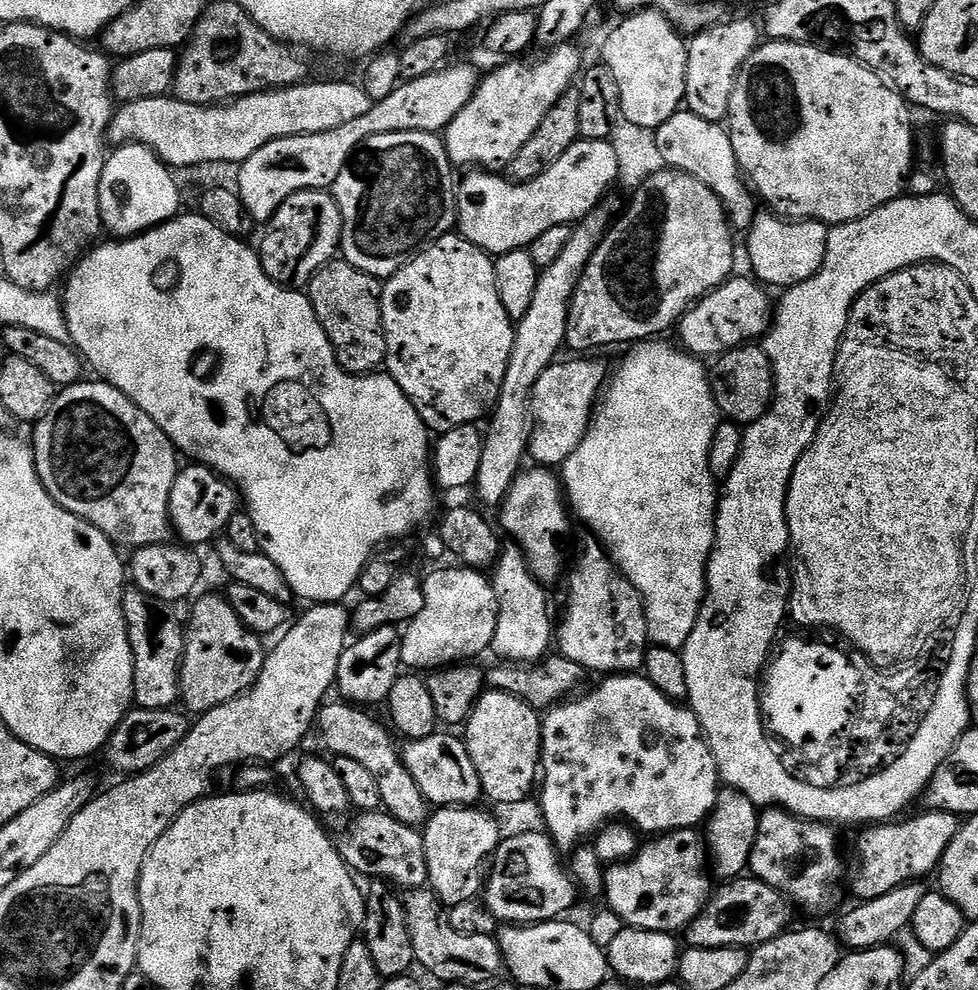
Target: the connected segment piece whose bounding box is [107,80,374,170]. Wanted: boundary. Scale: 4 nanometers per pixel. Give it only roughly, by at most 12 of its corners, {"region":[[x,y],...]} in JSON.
{"region":[[363,83],[120,104],[107,139],[173,170],[243,164],[362,118]]}

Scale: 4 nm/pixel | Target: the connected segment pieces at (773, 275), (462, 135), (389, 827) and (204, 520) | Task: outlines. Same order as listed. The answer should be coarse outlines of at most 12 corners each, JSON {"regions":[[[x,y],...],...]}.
{"regions":[[[757,211],[751,275],[779,290],[814,278],[829,225]],[[575,43],[504,62],[444,129],[453,165],[496,170],[581,75]],[[360,812],[338,840],[353,873],[427,885],[424,838],[387,812]],[[181,467],[171,531],[185,545],[215,541],[241,507],[213,468]]]}

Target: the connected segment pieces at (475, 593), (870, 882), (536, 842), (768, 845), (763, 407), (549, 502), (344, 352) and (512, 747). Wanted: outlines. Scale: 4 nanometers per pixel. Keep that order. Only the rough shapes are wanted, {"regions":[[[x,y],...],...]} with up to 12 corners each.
{"regions":[[[436,570],[401,633],[405,669],[468,662],[492,645],[492,581]],[[924,810],[868,826],[851,865],[857,901],[937,871],[962,823]],[[505,835],[482,892],[504,926],[578,897],[551,836]],[[760,812],[751,875],[818,911],[846,876],[833,825]],[[756,342],[711,365],[712,399],[747,426],[776,395],[770,358]],[[521,471],[500,505],[536,580],[565,575],[573,517],[561,477]],[[337,258],[306,295],[341,368],[388,351],[377,277]],[[485,691],[462,739],[487,799],[520,804],[540,770],[542,716]]]}

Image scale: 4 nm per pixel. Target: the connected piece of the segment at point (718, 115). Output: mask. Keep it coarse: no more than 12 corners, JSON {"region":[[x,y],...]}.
{"region":[[746,17],[687,41],[683,107],[724,124],[734,82],[762,43]]}

